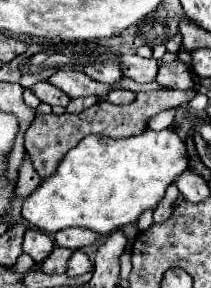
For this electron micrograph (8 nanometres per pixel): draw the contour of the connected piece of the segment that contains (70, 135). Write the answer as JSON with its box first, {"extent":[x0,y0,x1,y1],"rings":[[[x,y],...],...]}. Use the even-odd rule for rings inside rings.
{"extent":[26,90,194,178],"rings":[[[162,90],[162,92],[138,92],[132,104],[126,106],[114,106],[110,102],[96,102],[92,108],[80,112],[80,114],[48,114],[48,116],[36,116],[32,126],[26,132],[26,154],[34,164],[34,170],[38,172],[40,178],[46,178],[48,174],[52,174],[52,170],[56,170],[56,162],[60,162],[60,158],[74,148],[84,136],[88,134],[104,134],[110,138],[128,138],[128,136],[136,136],[140,132],[146,130],[146,122],[156,116],[162,110],[168,108],[176,108],[186,104],[188,100],[194,98],[194,90]]]}

